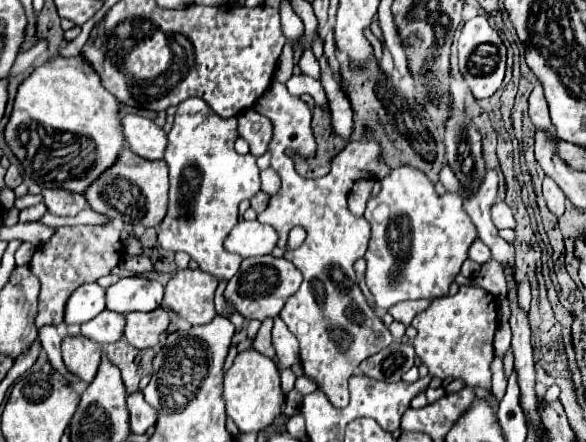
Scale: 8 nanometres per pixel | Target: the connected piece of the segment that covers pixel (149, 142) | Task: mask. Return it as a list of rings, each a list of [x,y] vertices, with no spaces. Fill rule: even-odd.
[[[121,115],[121,131],[129,149],[143,159],[163,159],[167,135],[151,119],[141,115]]]

